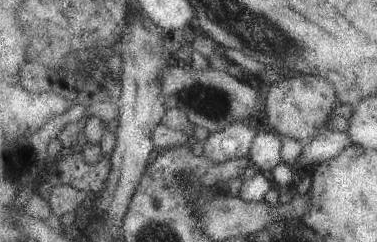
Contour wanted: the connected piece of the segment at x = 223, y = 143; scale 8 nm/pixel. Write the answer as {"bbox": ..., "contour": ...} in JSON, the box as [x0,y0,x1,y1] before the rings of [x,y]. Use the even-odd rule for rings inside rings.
{"bbox":[204,120,260,164],"contour":[[[253,120],[229,125],[226,129],[211,133],[204,145],[204,155],[217,164],[250,156],[260,133],[257,122]]]}

